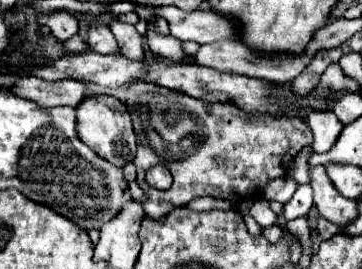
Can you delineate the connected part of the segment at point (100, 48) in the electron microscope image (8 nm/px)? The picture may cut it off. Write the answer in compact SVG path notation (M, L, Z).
M93 23L91 29L89 29L89 39L87 39L89 47L97 53L109 53L109 55L117 55L121 53L119 51L119 45L111 33L111 29L107 25L99 25L99 23Z

